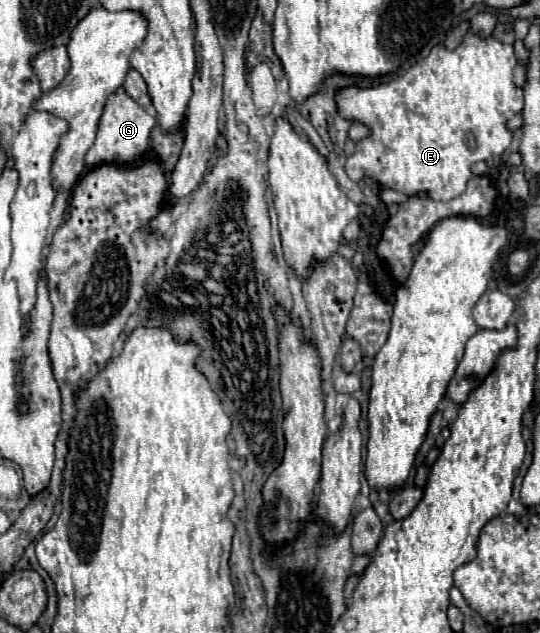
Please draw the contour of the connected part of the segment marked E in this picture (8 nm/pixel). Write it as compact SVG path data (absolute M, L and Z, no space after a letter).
M468 32L456 50L434 46L430 56L390 84L340 90L338 112L372 128L372 134L356 142L354 154L346 158L350 180L368 176L406 196L420 192L434 200L460 196L472 176L470 166L478 160L496 166L512 142L506 122L524 106L522 90L512 80L514 66L516 56L510 44Z

